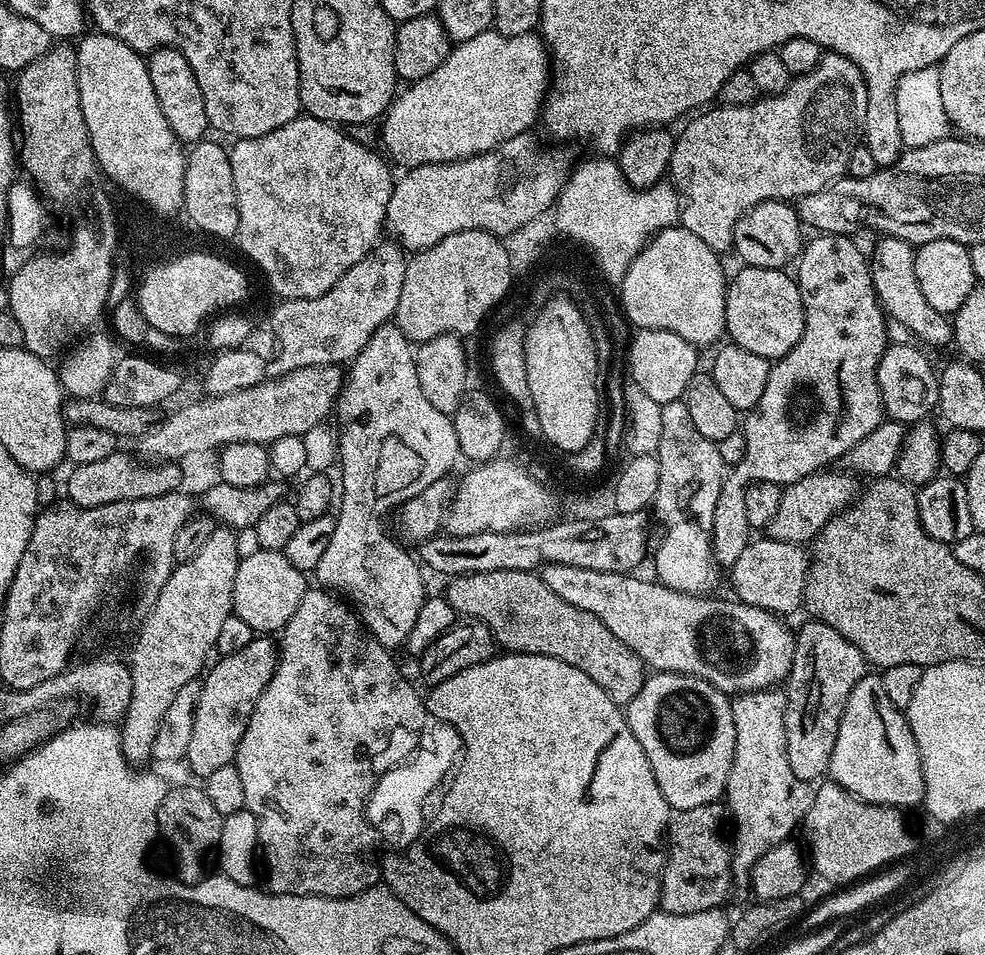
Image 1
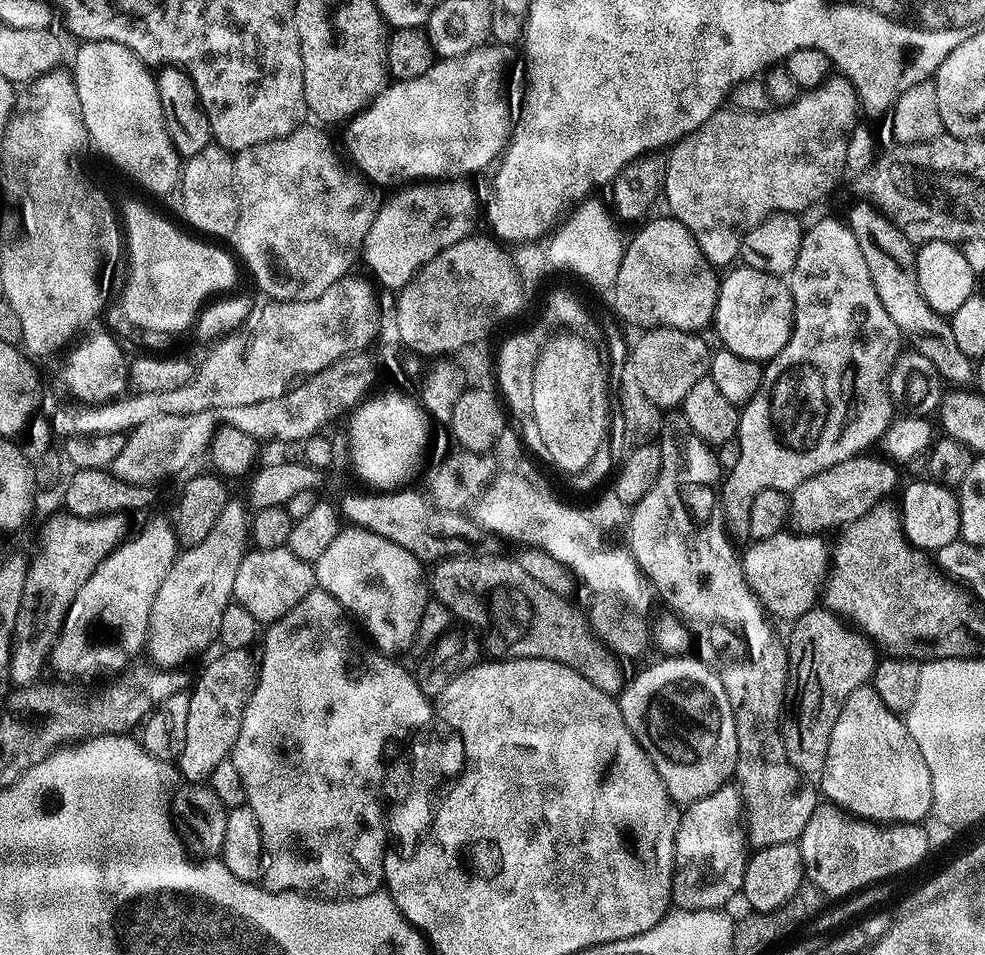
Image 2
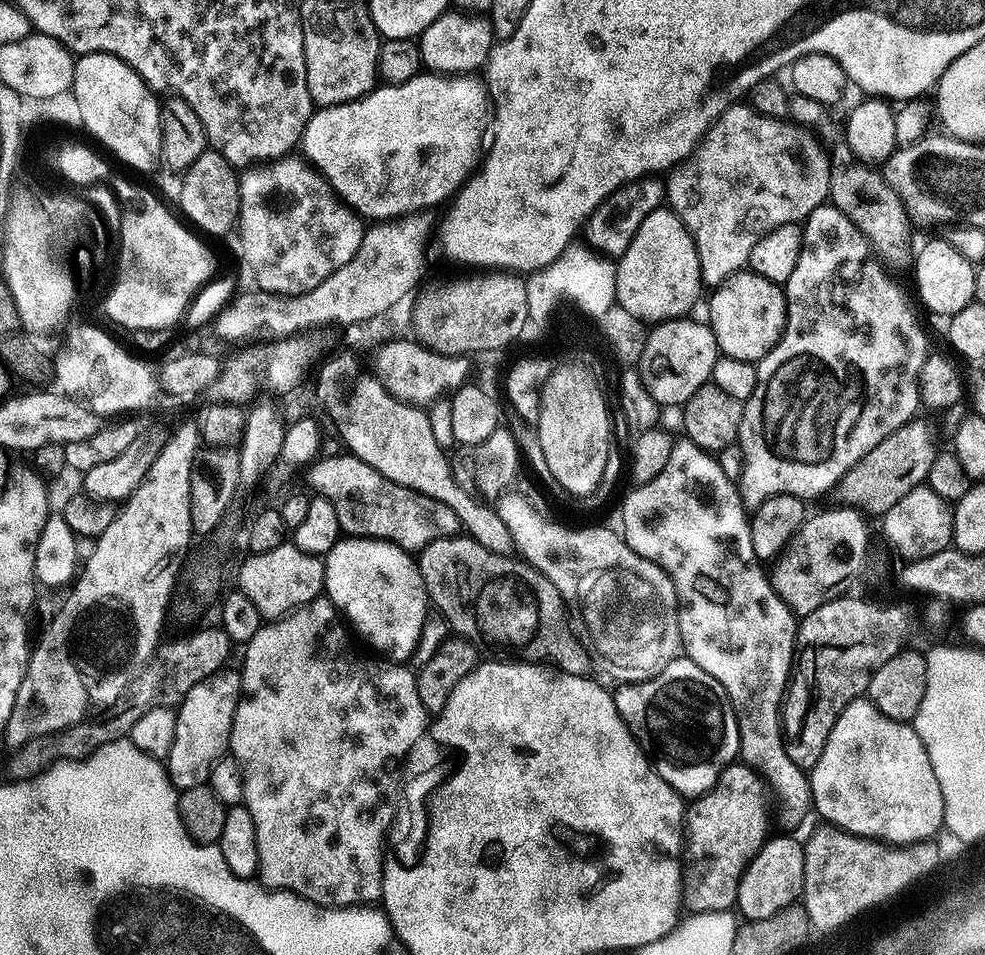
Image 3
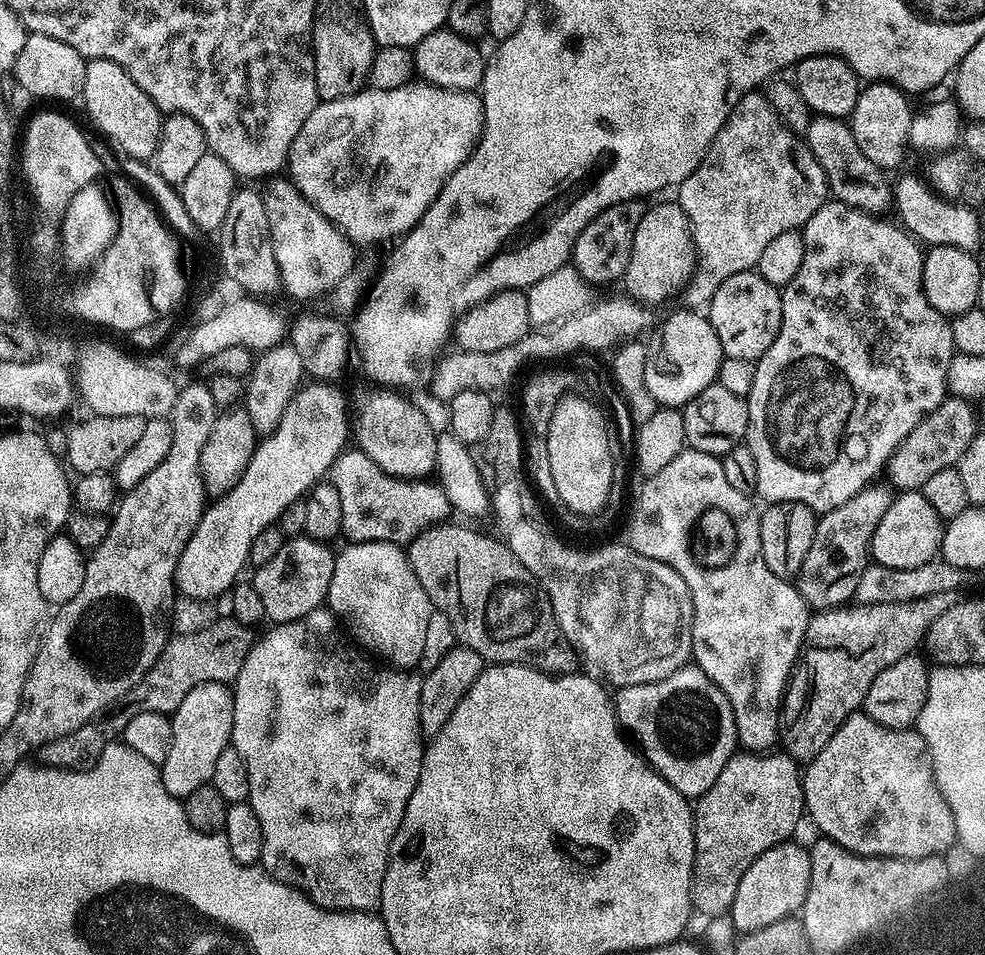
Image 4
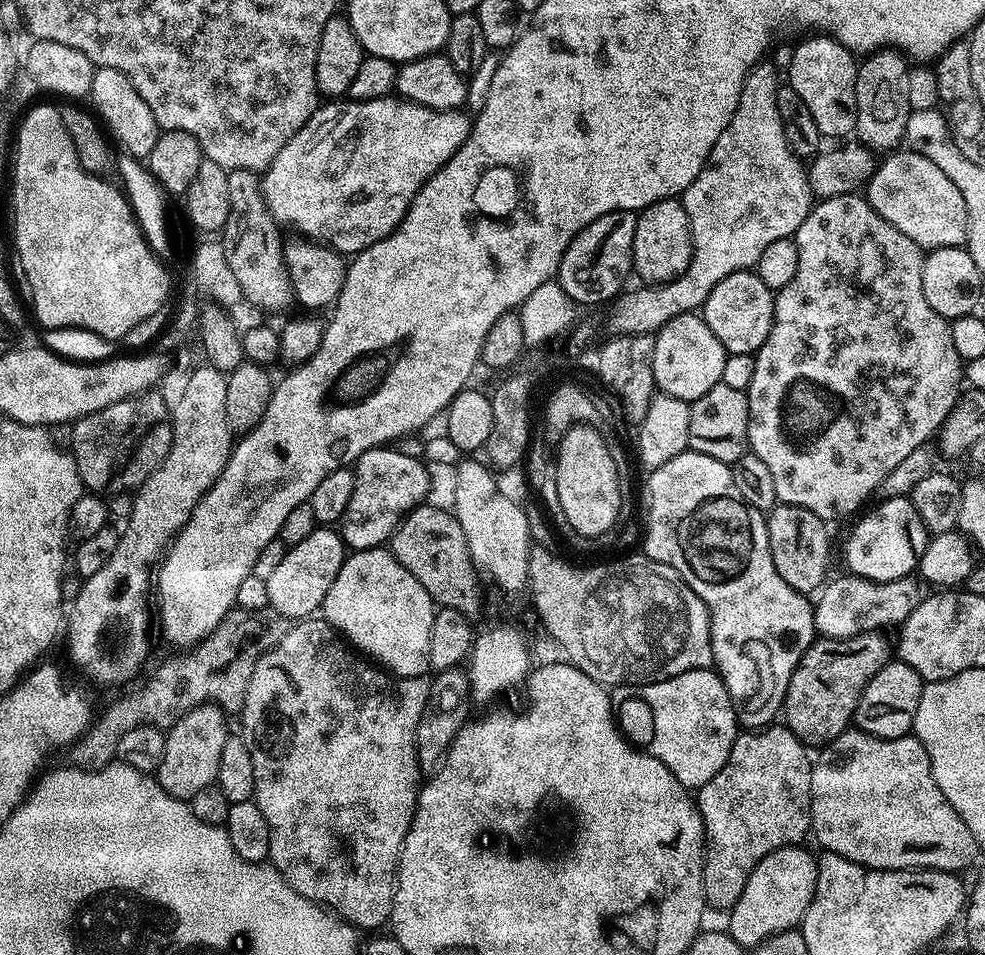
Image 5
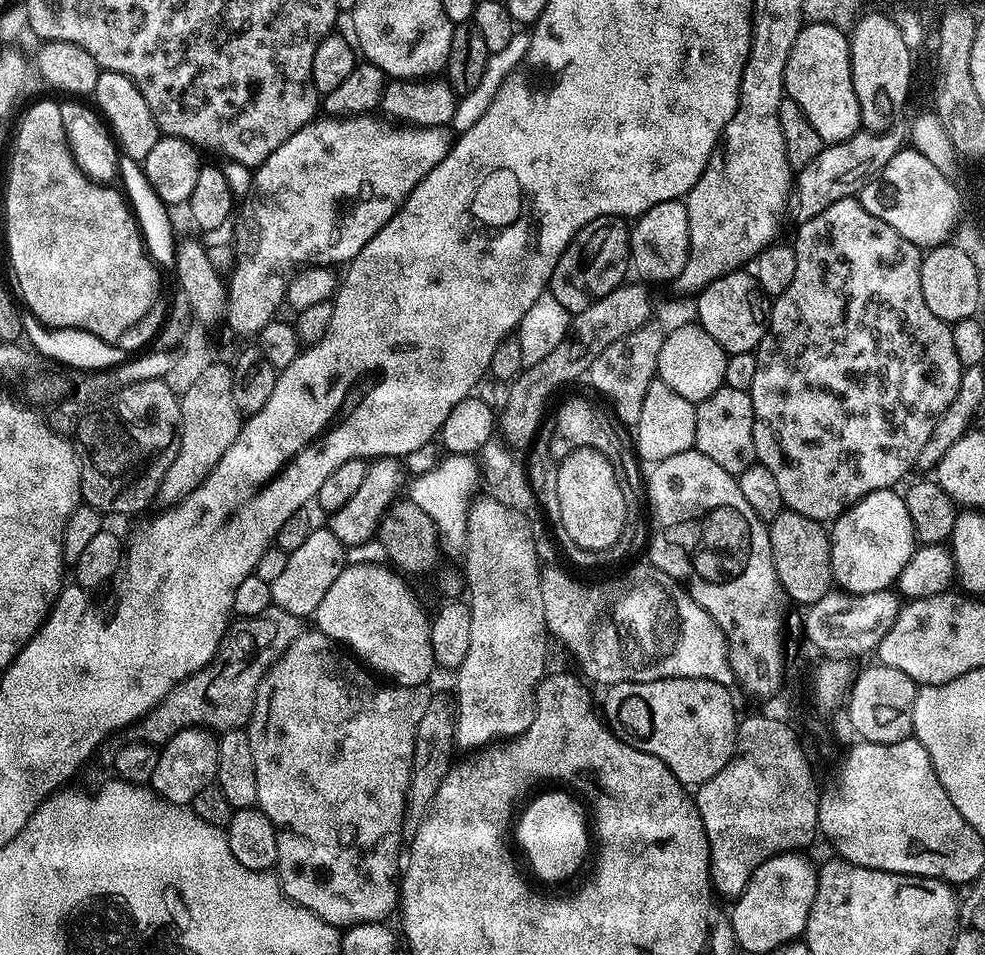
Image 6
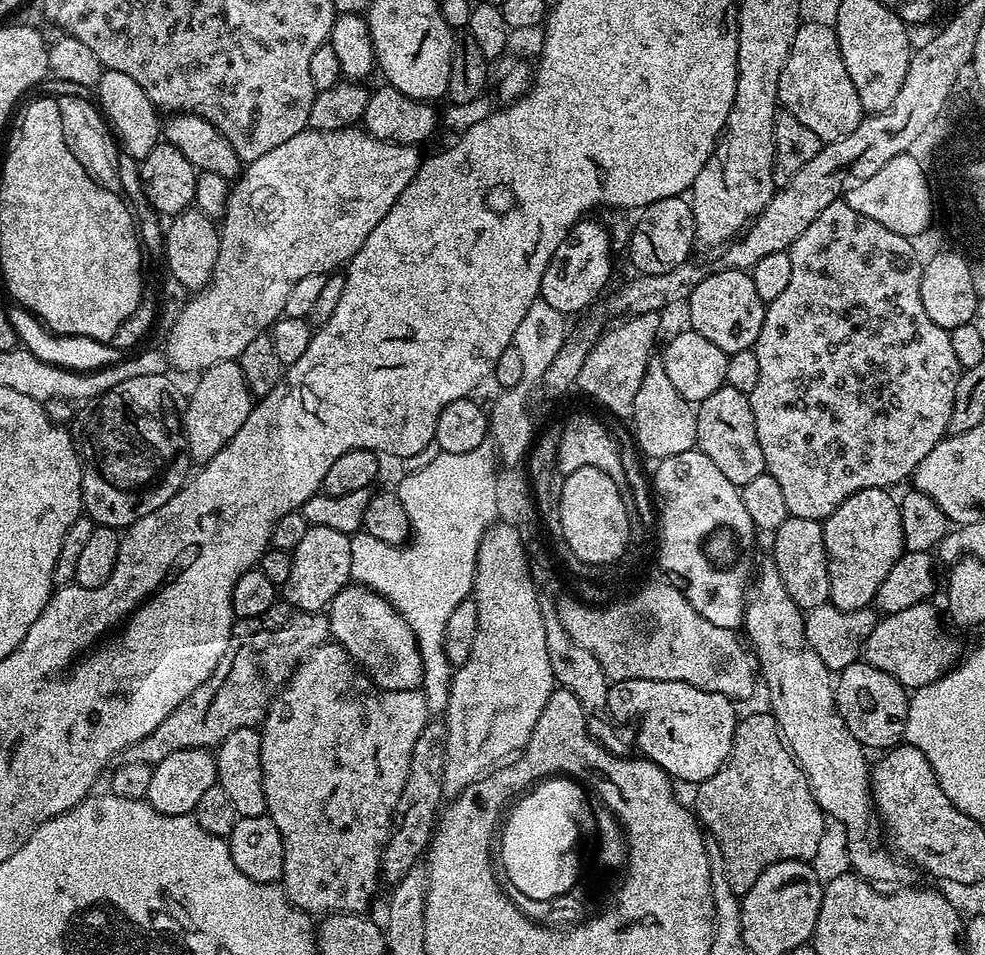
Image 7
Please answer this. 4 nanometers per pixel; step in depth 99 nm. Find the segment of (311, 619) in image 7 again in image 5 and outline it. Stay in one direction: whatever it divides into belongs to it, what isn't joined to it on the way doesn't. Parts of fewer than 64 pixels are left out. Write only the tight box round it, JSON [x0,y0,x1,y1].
[71,608,290,772]

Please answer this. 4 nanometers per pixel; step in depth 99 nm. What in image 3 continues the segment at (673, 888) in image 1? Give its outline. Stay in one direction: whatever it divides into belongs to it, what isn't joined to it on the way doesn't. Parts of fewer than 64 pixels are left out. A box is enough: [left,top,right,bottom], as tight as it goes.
[682,762,770,913]

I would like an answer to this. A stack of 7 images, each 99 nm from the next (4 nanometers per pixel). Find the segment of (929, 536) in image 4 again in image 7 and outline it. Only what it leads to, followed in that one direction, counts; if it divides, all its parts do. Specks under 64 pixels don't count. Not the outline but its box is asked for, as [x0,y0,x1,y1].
[823,488,906,612]

